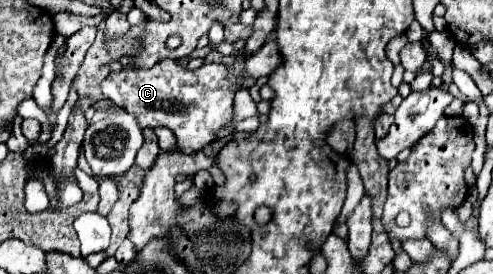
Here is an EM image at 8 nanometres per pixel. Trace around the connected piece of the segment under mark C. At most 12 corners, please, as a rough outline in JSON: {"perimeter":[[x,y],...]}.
{"perimeter":[[174,60],[112,72],[102,94],[186,154],[232,120],[240,76]]}

